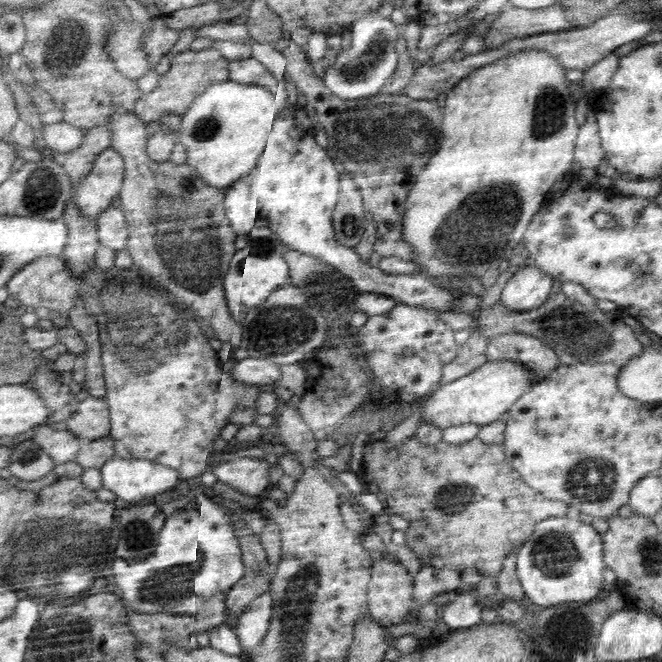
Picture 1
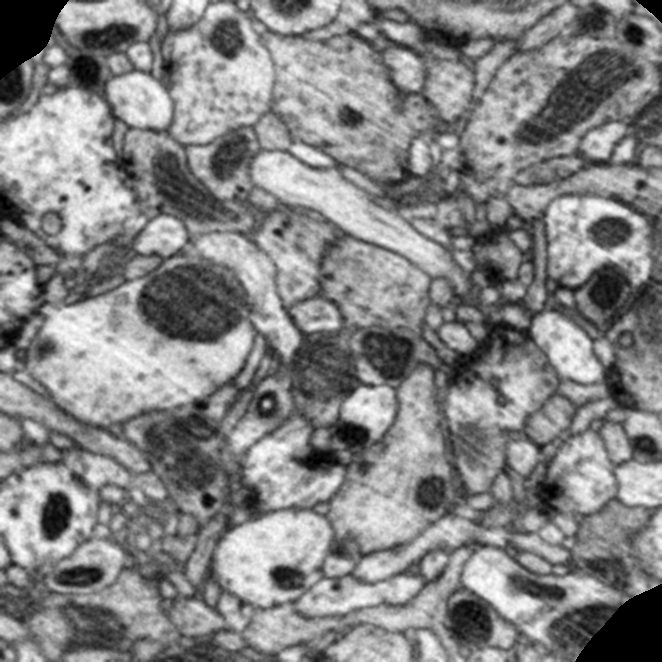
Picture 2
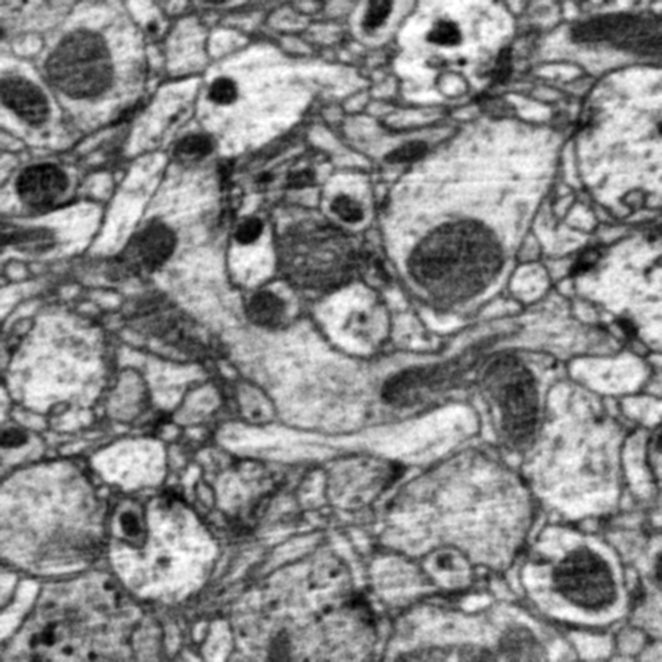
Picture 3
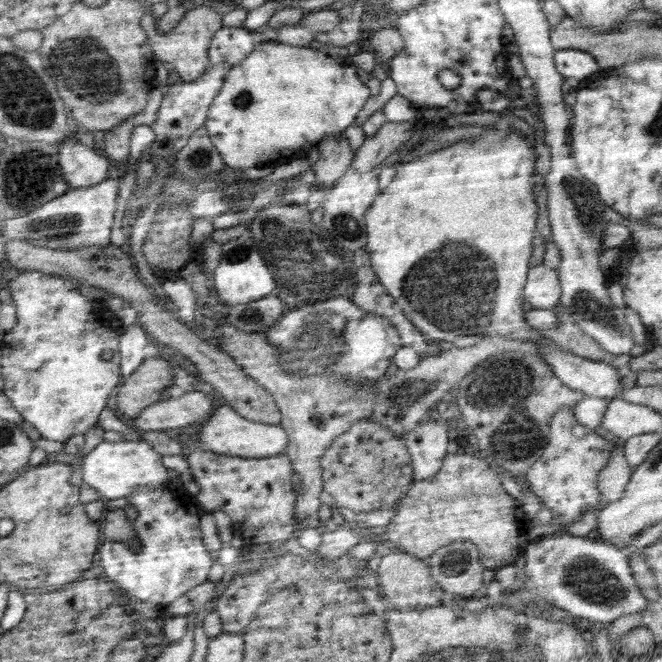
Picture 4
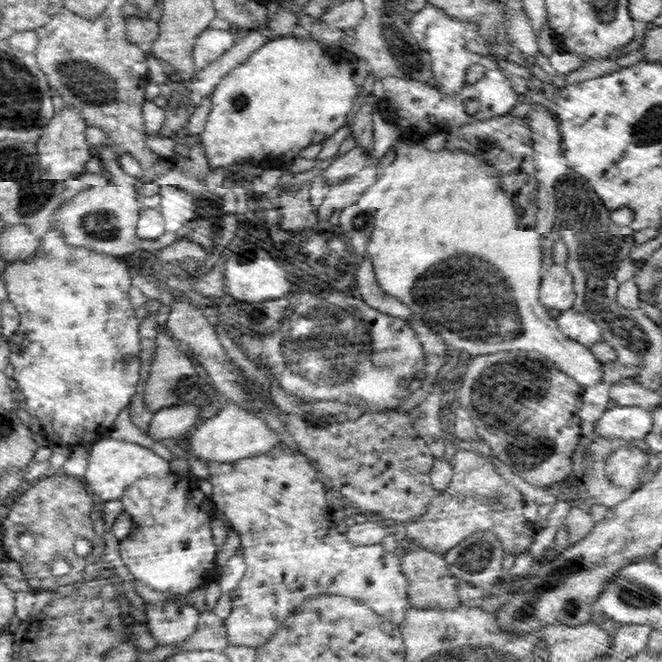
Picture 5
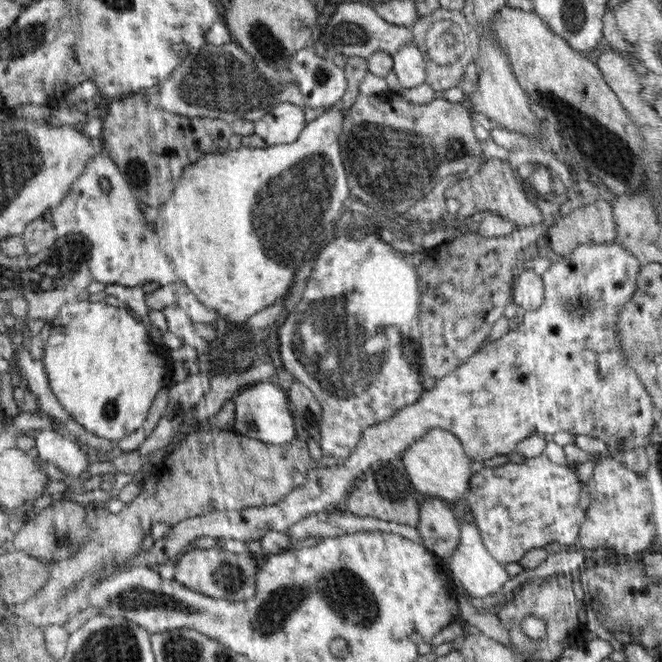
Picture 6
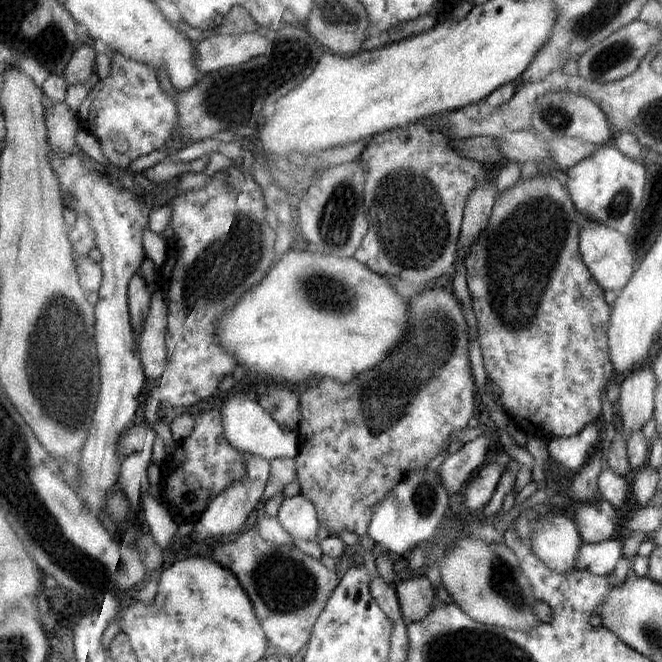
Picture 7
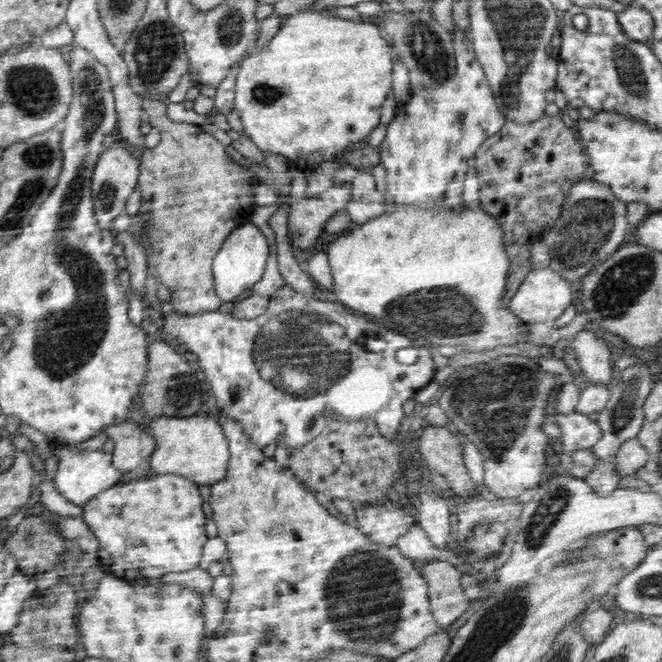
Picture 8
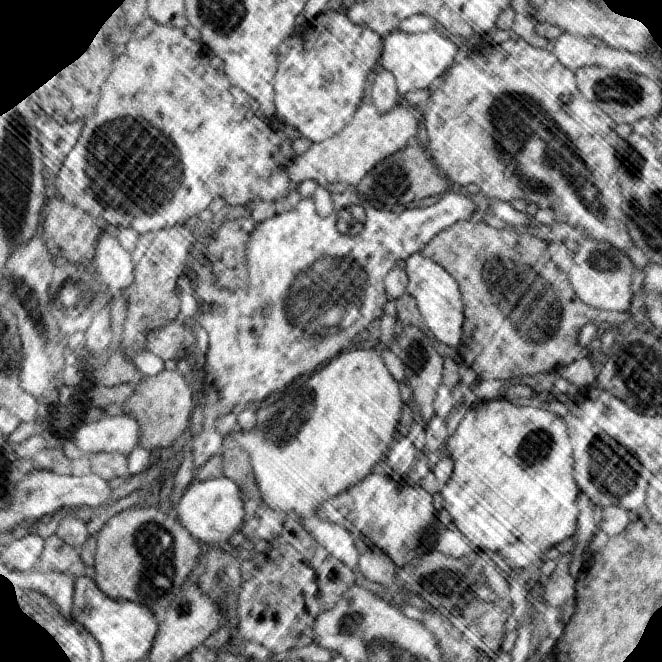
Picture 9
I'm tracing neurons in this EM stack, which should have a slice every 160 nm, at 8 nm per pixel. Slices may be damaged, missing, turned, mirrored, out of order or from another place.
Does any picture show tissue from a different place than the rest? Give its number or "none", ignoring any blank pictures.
7

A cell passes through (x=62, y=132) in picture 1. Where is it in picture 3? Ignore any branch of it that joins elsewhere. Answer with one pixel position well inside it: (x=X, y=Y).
(x=23, y=104)

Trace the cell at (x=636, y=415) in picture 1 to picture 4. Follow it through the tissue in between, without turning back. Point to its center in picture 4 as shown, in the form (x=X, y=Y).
(x=566, y=479)

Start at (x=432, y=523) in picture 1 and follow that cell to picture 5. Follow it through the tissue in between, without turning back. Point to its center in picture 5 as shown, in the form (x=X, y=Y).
(x=479, y=499)

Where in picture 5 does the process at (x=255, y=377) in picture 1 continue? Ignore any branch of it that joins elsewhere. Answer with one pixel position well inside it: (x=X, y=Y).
(x=176, y=421)

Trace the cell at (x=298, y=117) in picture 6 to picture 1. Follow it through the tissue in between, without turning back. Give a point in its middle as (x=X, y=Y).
(x=530, y=289)

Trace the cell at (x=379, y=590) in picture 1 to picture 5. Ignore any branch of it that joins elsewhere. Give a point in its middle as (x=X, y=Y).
(x=433, y=586)

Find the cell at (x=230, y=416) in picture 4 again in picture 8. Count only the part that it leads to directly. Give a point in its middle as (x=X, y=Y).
(x=200, y=449)

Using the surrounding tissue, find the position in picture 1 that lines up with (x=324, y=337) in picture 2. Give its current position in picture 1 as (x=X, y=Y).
(x=340, y=302)

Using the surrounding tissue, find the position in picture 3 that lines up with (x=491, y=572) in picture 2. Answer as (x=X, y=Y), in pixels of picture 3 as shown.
(x=59, y=237)

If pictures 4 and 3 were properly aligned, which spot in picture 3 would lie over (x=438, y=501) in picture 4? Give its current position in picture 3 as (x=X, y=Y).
(x=441, y=498)

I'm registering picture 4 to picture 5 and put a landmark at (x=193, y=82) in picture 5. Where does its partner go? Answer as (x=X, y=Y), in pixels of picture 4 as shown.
(x=206, y=82)

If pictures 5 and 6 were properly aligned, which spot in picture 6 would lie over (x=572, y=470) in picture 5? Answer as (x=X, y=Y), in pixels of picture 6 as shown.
(x=454, y=98)

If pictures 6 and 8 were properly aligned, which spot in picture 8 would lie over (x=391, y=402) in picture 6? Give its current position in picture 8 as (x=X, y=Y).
(x=254, y=399)

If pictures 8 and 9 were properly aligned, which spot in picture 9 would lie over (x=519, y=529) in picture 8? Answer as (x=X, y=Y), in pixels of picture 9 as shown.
(x=59, y=324)

